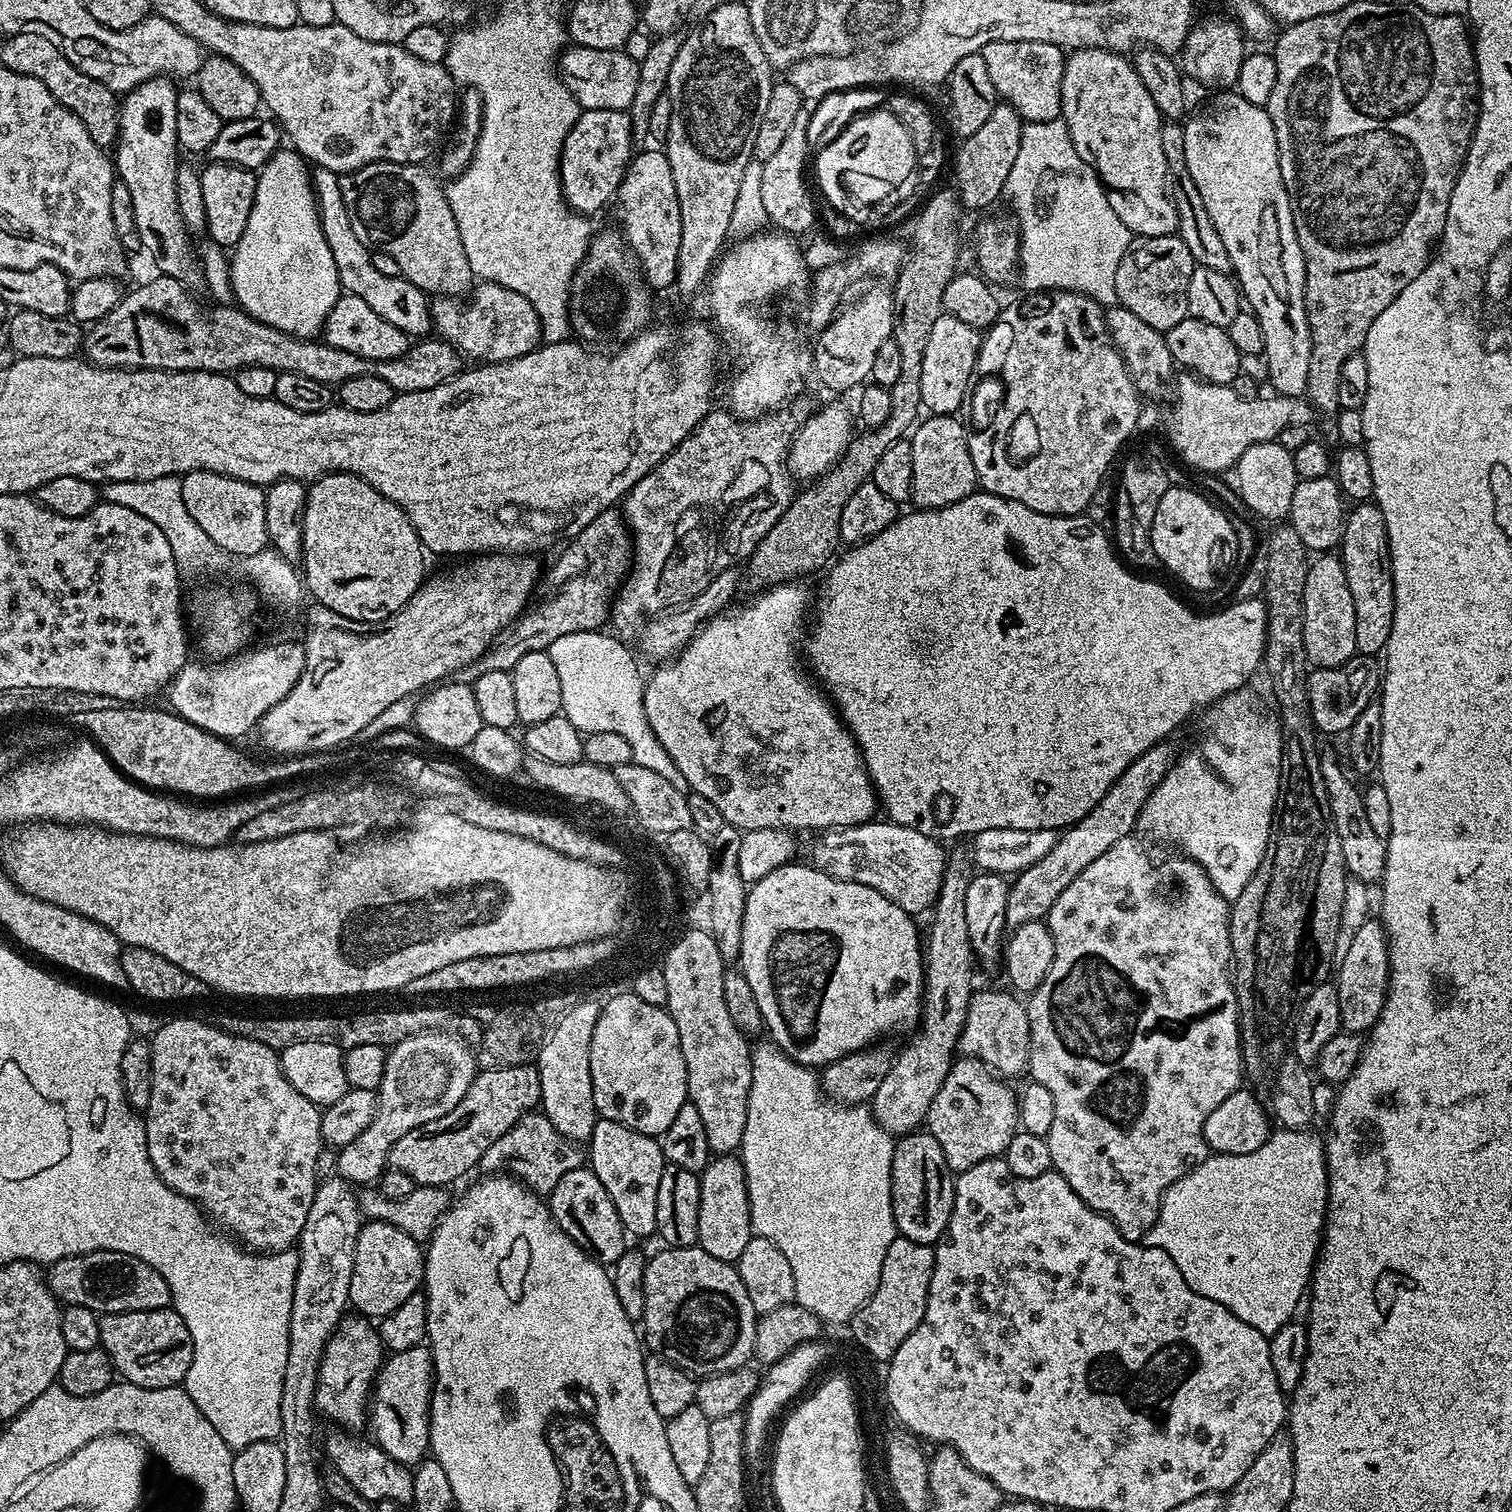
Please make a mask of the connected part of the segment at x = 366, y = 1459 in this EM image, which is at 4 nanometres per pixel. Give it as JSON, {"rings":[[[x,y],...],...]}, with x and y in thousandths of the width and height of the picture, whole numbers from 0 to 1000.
{"rings":[[[220,946],[214,952],[214,960],[217,962],[216,968],[234,983],[237,988],[244,993],[251,991],[261,991],[265,996],[269,995],[274,988],[274,980],[272,979],[273,972],[269,968],[265,968],[261,964],[258,964],[253,958],[249,957],[248,954],[240,955],[235,952],[235,949],[228,946]]]}

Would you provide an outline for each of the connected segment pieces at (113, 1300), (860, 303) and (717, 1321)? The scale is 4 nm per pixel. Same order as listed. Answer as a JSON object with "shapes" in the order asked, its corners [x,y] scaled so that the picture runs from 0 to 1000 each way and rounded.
{"shapes":[[[[58,828],[57,829],[49,829],[35,836],[31,837],[30,846],[32,853],[37,856],[38,860],[42,864],[58,865],[64,869],[72,868],[99,868],[105,865],[110,865],[114,862],[112,851],[110,851],[110,845],[102,840],[94,832],[89,832],[83,828]]],[[[586,190],[573,191],[564,201],[559,200],[546,216],[542,218],[540,231],[536,233],[536,243],[550,259],[568,257],[576,249],[581,230],[590,221],[590,195]]],[[[439,824],[437,826],[437,828],[429,830],[426,837],[427,866],[425,874],[425,884],[428,891],[433,896],[440,897],[444,902],[457,907],[460,911],[493,904],[498,899],[500,893],[499,882],[501,868],[499,861],[496,861],[496,856],[493,856],[493,851],[491,851],[491,845],[487,842],[486,838],[478,832],[472,832],[472,829],[467,829],[467,827],[462,824]]]]}

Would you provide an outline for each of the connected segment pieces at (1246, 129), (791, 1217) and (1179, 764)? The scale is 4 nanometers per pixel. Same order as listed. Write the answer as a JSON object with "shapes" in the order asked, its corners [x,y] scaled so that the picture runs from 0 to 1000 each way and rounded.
{"shapes":[[[[810,60],[802,63],[804,64],[794,74],[790,75],[788,77],[786,76],[782,80],[784,112],[787,112],[787,118],[790,118],[792,128],[795,128],[795,136],[798,136],[800,147],[803,147],[811,163],[811,168],[813,168],[816,185],[822,198],[835,216],[838,253],[841,254],[841,257],[845,261],[862,262],[865,257],[868,231],[862,197],[862,171],[861,163],[858,163],[853,131],[848,120],[843,81],[838,71],[824,67],[824,65],[821,65],[817,60]]],[[[506,689],[497,693],[497,715],[496,716],[496,726],[493,737],[493,747],[489,753],[488,764],[492,769],[495,792],[496,792],[496,806],[499,817],[511,820],[517,829],[520,829],[520,835],[522,835],[522,840],[525,840],[526,862],[538,868],[543,874],[548,873],[550,876],[560,876],[563,870],[578,856],[581,851],[581,845],[583,843],[583,835],[586,833],[586,827],[589,827],[589,821],[593,818],[593,809],[590,800],[590,769],[593,754],[589,749],[587,749],[580,741],[577,740],[576,735],[571,731],[554,730],[544,724],[542,711],[534,704],[524,701],[514,690]]],[[[825,456],[813,458],[812,460],[809,460],[808,463],[804,464],[803,468],[801,469],[801,471],[802,470],[802,479],[800,480],[799,485],[796,487],[796,490],[794,492],[790,493],[784,500],[782,498],[778,502],[778,506],[772,510],[771,515],[769,517],[766,517],[766,520],[761,525],[761,528],[758,528],[753,543],[753,550],[757,554],[763,553],[765,556],[778,556],[783,560],[781,562],[786,568],[790,569],[792,571],[795,573],[795,575],[800,581],[803,589],[806,589],[807,593],[813,597],[817,595],[819,591],[821,591],[821,589],[824,589],[824,583],[827,583],[827,581],[831,577],[832,573],[835,570],[835,567],[837,565],[839,554],[843,544],[844,530],[847,528],[847,507],[848,507],[849,491],[847,489],[847,482],[845,477],[843,476],[839,476],[839,474],[836,471],[831,471],[833,468],[833,464],[825,458]]]]}

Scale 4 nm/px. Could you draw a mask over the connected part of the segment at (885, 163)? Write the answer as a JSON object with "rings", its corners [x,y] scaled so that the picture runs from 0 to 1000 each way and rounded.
{"rings":[[[577,73],[571,76],[564,77],[553,91],[542,99],[540,114],[542,118],[549,115],[558,115],[559,112],[574,114],[575,116],[583,116],[585,119],[595,120],[596,117],[604,118],[606,112],[606,102],[597,81],[587,73]]]}

